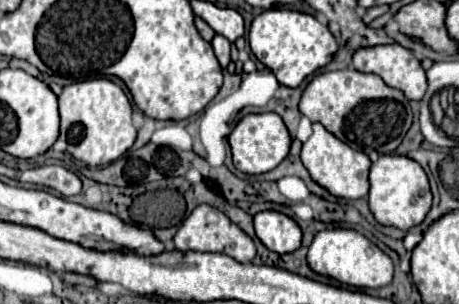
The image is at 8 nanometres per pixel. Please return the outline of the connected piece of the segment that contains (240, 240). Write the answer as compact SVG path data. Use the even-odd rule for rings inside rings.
M198 205L180 225L180 229L174 235L174 245L180 251L210 251L210 253L226 253L230 257L234 257L240 263L250 263L256 255L256 245L254 241L242 233L242 229L238 229L238 225L234 225L230 221L228 225L228 217L218 211L212 205Z

